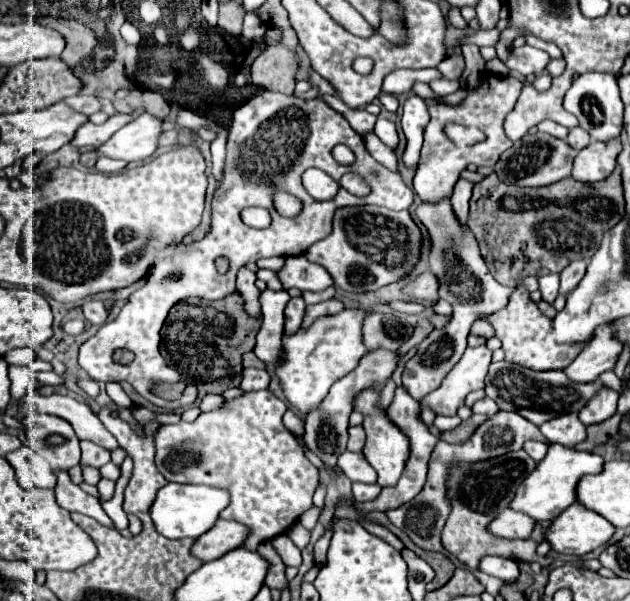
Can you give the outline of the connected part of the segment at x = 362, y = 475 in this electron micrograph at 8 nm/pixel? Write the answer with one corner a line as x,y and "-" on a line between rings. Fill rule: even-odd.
344,452
338,458
338,466
344,470
344,474
352,480
352,482
376,482
376,470
368,464
368,460
364,460
362,454
354,454
354,452

